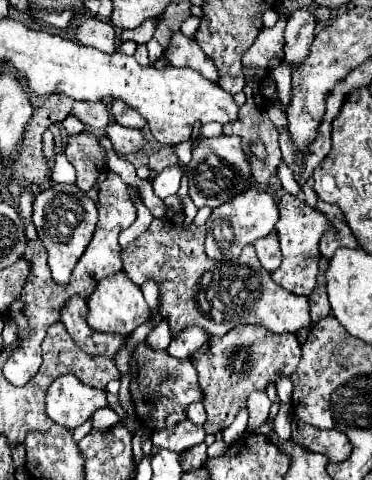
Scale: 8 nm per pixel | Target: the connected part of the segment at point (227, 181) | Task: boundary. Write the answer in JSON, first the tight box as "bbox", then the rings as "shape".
{"bbox":[189,135,255,209],"shape":[[[221,135],[201,139],[193,149],[193,159],[189,163],[189,195],[197,207],[215,209],[227,203],[231,197],[243,193],[251,183],[255,183],[255,179],[241,137]]]}

